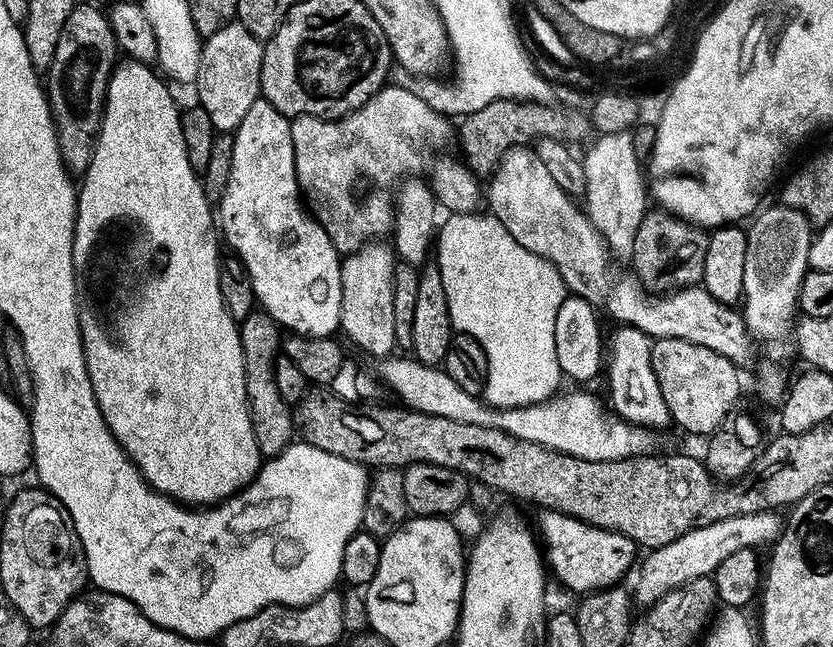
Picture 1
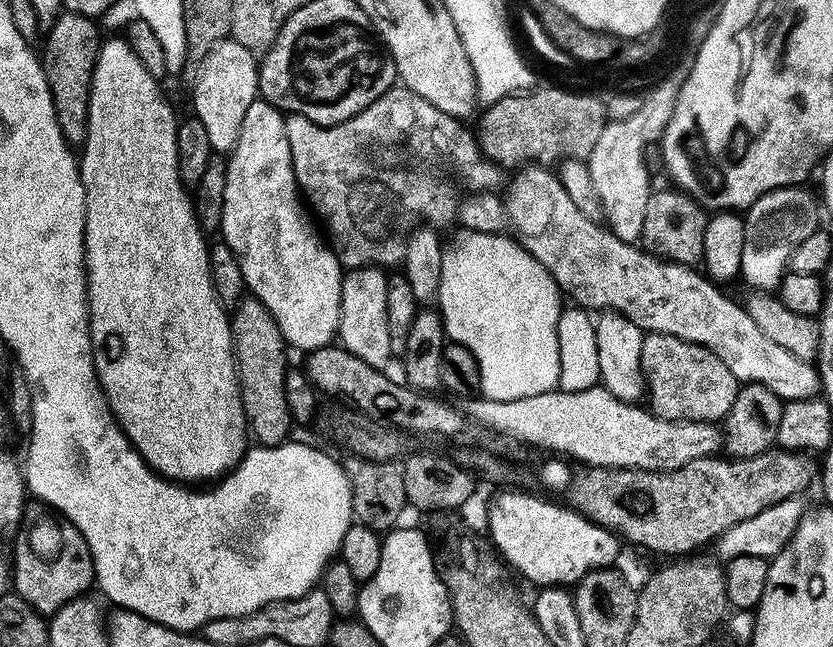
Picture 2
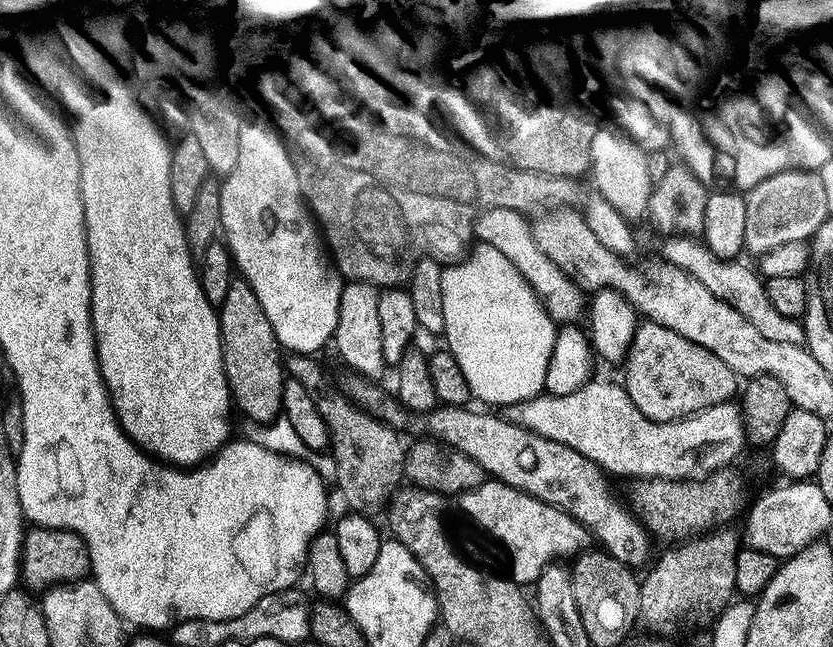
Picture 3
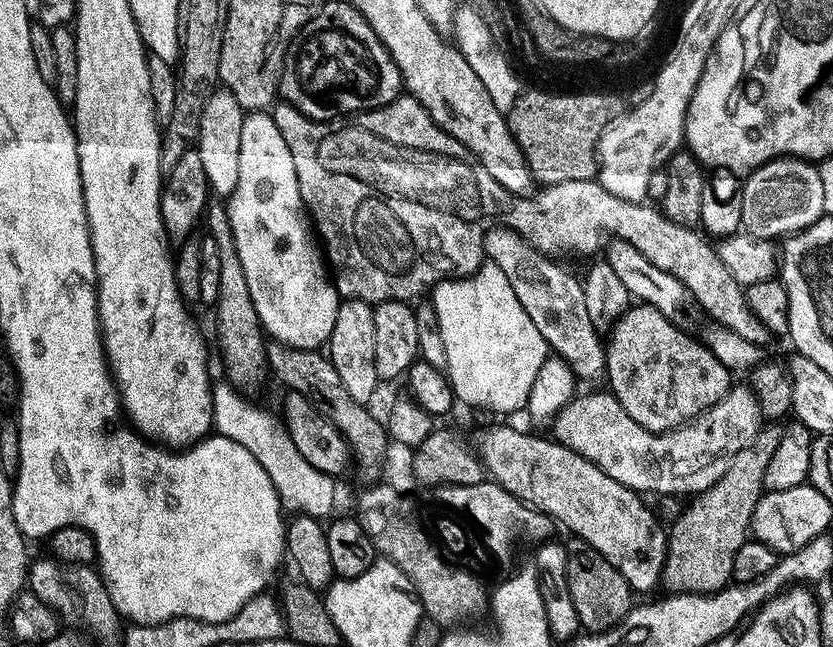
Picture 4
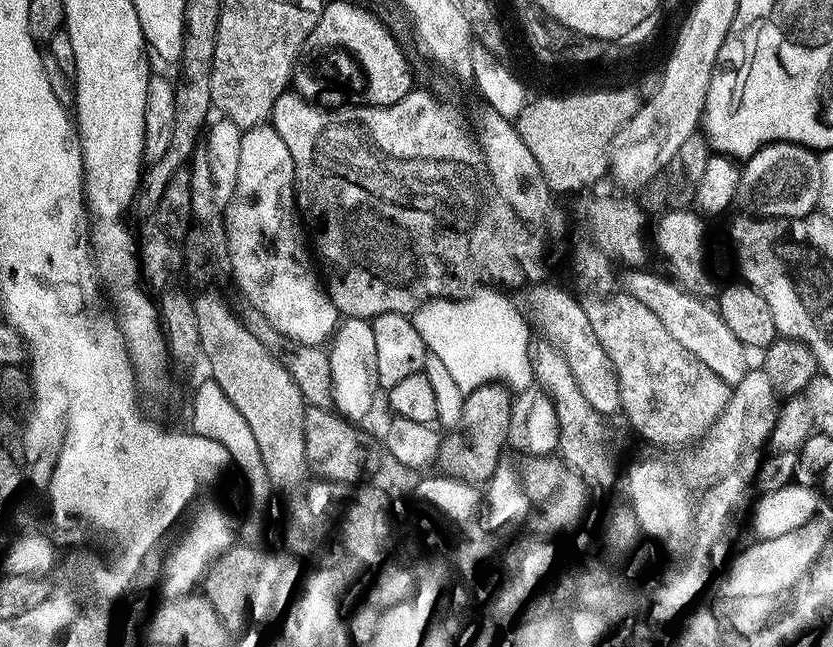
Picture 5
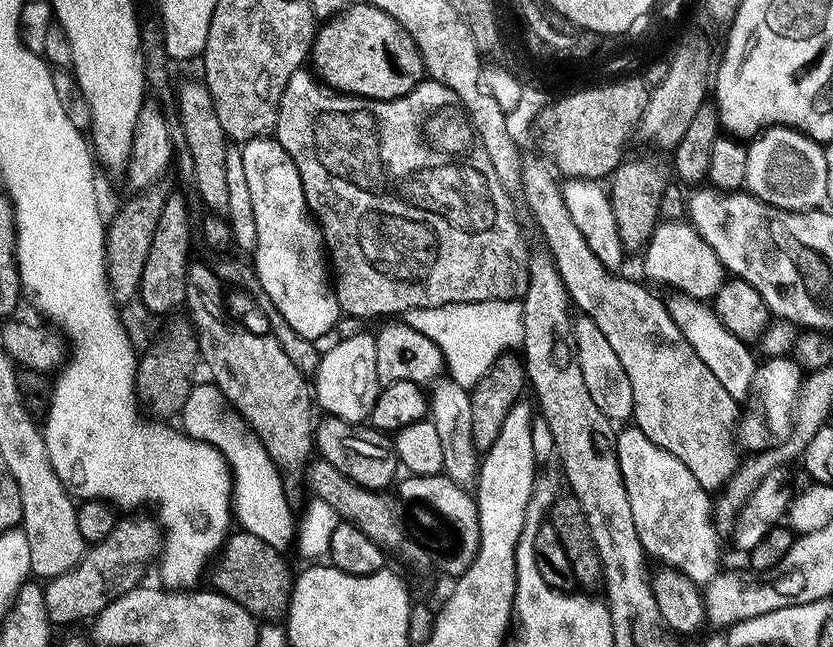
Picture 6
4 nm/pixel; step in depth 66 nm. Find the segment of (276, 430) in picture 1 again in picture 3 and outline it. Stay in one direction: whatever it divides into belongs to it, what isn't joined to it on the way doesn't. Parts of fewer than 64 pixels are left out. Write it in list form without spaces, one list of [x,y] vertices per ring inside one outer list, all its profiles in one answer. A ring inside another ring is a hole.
[[[233,277],[229,293],[226,299],[218,305],[220,317],[220,337],[222,338],[222,354],[224,355],[224,373],[228,379],[228,389],[232,391],[233,405],[244,416],[249,416],[256,423],[256,426],[268,425],[282,412],[282,386],[286,379],[286,364],[282,359],[282,347],[275,336],[274,327],[266,316],[265,310],[258,302],[247,281],[240,277]]]

